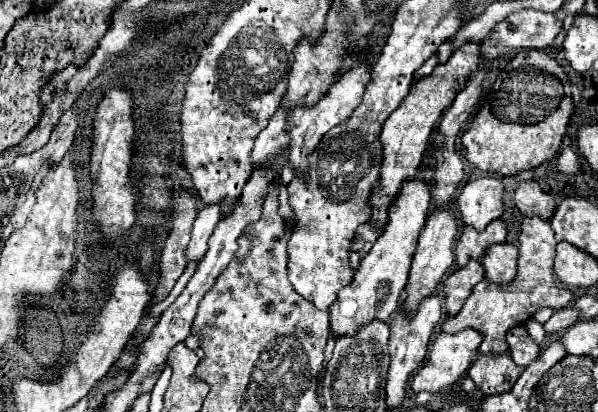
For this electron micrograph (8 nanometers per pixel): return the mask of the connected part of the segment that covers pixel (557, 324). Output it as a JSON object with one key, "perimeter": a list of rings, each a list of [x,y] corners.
{"perimeter":[[[566,306],[566,308],[560,308],[552,314],[552,318],[544,324],[544,330],[548,334],[554,334],[554,332],[562,332],[566,328],[570,328],[578,318],[578,312],[572,308],[572,306]]]}

